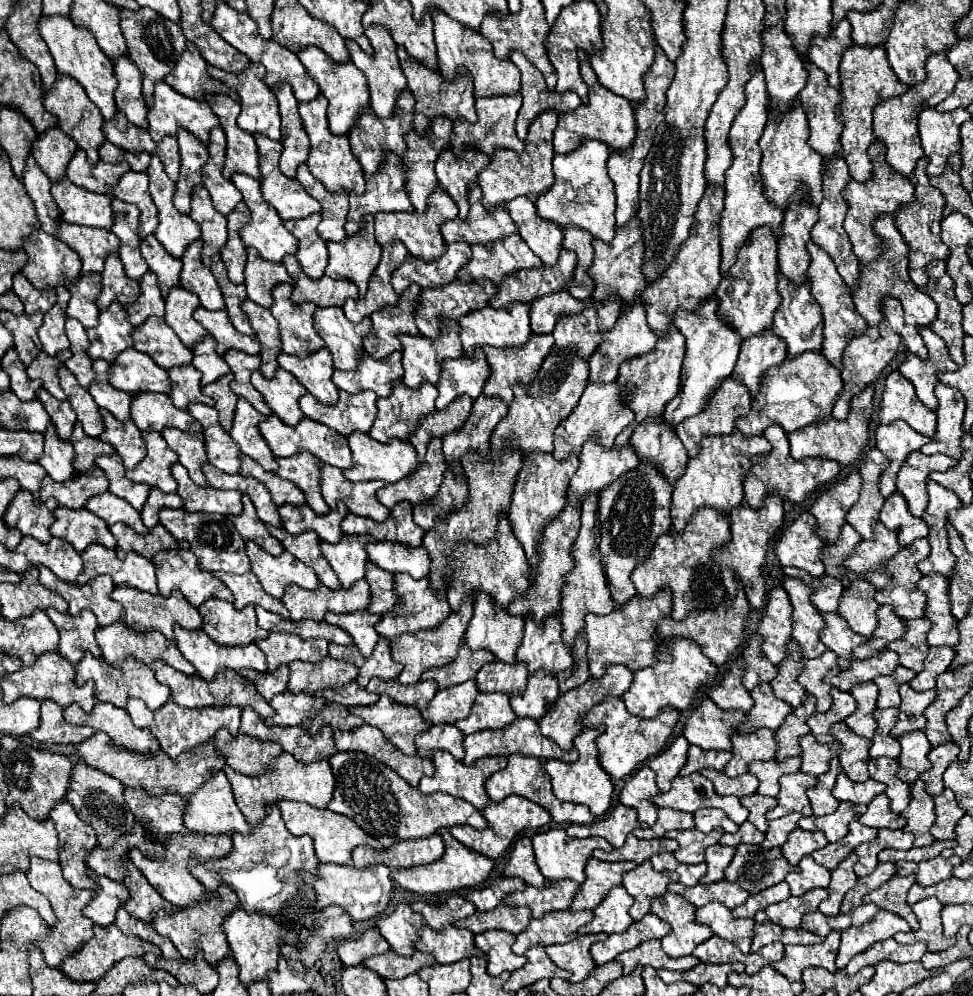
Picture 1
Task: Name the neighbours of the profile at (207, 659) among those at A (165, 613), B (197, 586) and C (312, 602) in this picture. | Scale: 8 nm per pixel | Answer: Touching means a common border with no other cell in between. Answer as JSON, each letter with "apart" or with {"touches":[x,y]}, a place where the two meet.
{"A":{"touches":[183,629]},"B":"apart","C":"apart"}

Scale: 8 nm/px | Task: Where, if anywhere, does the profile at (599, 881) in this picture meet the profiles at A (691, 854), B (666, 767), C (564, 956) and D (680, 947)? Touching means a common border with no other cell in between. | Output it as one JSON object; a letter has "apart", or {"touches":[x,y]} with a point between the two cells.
{"A":"apart","B":"apart","C":"apart","D":"apart"}

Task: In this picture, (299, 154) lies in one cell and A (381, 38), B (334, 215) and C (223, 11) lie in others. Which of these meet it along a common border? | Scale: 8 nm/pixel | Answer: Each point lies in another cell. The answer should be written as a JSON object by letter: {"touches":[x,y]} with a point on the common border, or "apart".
{"A":"apart","B":{"touches":[298,167]},"C":{"touches":[291,89]}}

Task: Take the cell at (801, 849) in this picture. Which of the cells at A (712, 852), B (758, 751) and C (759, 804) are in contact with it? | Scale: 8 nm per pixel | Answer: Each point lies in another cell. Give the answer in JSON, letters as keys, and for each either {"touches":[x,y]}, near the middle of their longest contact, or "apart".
{"A":"apart","B":"apart","C":"apart"}

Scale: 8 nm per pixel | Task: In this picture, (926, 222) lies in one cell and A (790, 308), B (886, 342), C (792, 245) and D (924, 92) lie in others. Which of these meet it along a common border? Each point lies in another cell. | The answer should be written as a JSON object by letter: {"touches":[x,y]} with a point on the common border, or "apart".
{"A":"apart","B":"apart","C":"apart","D":{"touches":[915,166]}}

